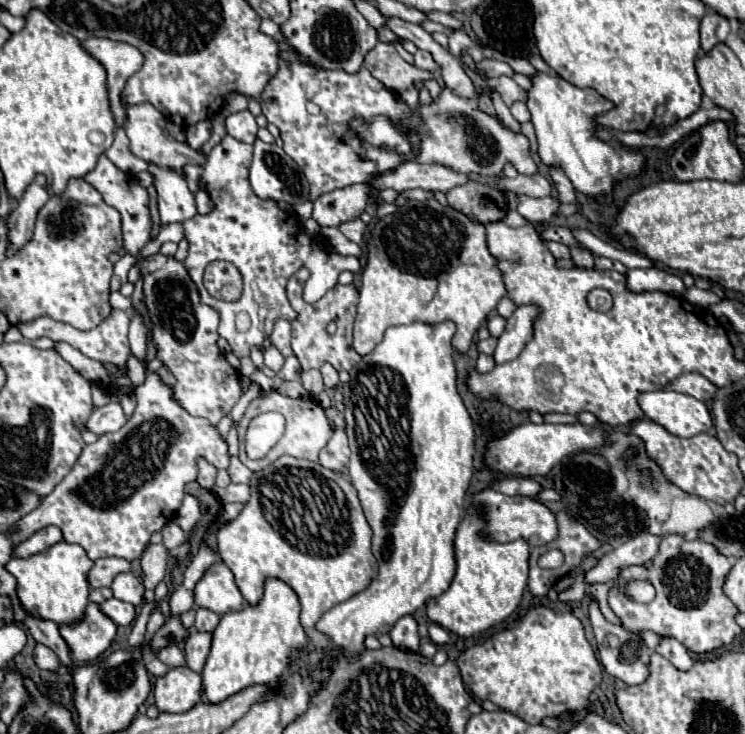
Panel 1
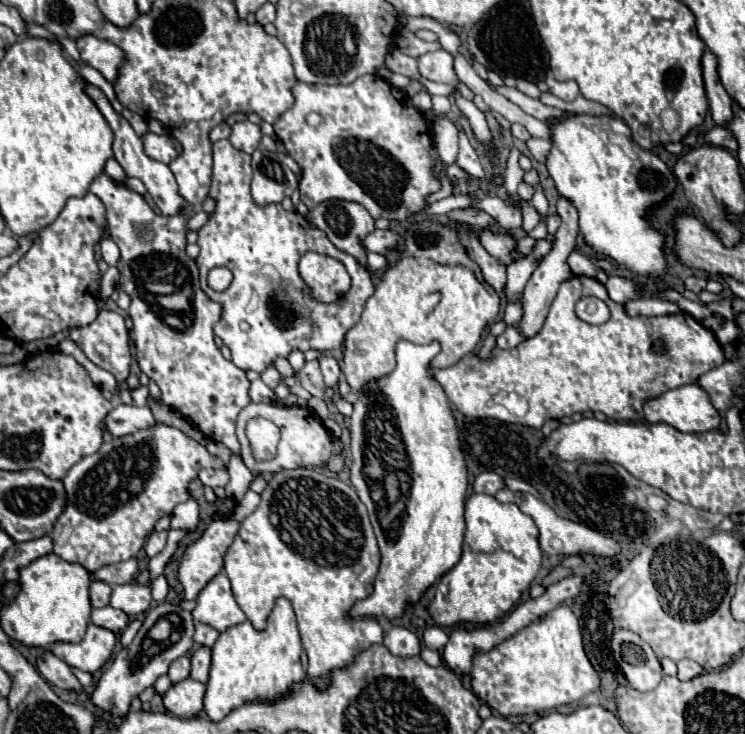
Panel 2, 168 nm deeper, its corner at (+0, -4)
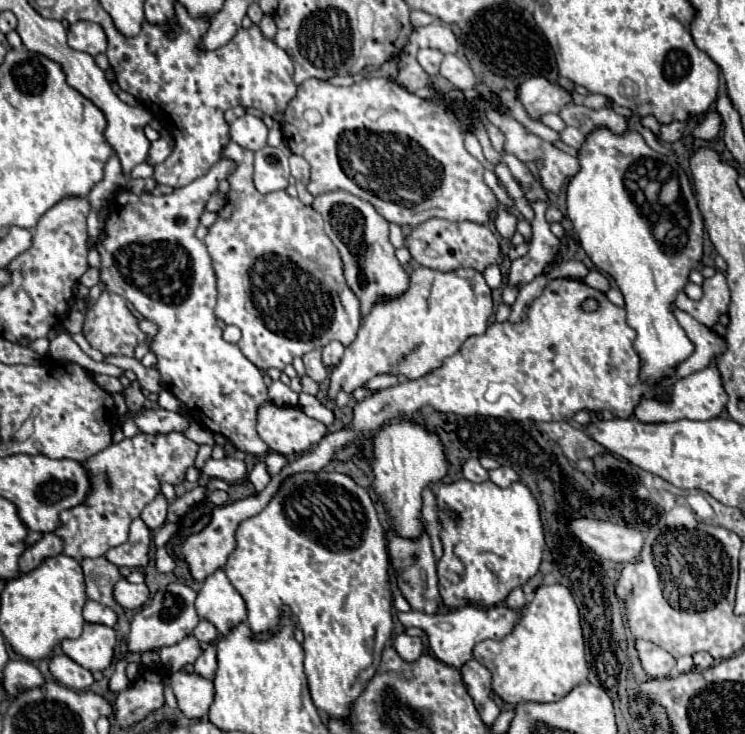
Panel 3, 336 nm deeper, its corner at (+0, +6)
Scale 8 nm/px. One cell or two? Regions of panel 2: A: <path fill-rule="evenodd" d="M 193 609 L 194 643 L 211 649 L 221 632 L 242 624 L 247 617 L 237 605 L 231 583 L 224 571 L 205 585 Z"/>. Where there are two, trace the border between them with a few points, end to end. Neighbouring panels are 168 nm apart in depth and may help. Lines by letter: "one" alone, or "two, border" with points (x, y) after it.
A: two, border (194, 621), (206, 623), (220, 632)

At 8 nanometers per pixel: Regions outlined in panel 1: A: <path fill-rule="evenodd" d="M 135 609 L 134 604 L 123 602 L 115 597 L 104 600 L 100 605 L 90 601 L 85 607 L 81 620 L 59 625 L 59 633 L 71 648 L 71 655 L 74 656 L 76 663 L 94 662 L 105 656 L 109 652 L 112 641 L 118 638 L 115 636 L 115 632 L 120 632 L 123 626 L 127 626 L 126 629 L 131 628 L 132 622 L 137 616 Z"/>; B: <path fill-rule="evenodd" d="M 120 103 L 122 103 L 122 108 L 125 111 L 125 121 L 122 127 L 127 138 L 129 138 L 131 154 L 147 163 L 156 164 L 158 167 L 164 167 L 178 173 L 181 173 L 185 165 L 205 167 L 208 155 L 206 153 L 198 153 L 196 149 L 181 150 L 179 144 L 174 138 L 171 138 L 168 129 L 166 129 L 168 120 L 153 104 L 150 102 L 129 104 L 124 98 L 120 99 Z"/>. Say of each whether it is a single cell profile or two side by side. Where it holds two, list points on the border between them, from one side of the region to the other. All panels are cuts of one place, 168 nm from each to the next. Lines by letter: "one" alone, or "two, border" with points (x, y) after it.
A: two, border (100, 605), (100, 608), (120, 628)
B: one

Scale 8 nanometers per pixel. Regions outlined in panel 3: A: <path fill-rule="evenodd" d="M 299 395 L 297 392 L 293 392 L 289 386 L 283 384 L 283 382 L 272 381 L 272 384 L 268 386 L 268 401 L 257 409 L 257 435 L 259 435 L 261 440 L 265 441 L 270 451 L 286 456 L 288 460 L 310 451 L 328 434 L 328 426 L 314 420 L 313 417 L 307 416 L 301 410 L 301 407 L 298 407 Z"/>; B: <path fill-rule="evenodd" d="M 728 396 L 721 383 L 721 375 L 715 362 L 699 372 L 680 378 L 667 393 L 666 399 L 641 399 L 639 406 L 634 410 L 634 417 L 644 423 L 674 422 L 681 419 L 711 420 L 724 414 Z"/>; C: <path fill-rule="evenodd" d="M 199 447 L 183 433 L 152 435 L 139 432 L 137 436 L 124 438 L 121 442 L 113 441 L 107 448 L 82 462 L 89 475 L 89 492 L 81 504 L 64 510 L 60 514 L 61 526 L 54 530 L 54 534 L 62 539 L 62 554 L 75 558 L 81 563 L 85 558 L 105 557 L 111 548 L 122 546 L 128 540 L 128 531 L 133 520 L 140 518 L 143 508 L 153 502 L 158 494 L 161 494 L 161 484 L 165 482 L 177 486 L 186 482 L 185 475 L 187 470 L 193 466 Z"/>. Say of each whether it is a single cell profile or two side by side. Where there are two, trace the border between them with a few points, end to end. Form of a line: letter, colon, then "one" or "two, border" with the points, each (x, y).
A: two, border (268, 401), (270, 400), (278, 405), (295, 405), (297, 407)
B: one
C: one

